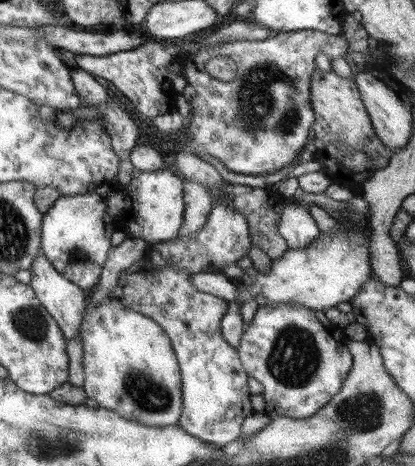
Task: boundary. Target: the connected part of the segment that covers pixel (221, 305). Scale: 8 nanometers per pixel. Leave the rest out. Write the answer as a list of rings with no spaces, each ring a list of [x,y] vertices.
[[[146,253],[141,259],[132,263],[119,273],[119,282],[111,292],[111,298],[117,298],[123,305],[135,310],[157,322],[167,333],[175,353],[181,375],[182,413],[178,427],[181,427],[193,437],[201,441],[222,447],[229,441],[241,437],[243,421],[255,411],[249,399],[249,375],[245,372],[238,351],[234,349],[225,336],[221,334],[220,323],[229,308],[228,301],[215,294],[197,290],[191,284],[191,271],[185,270],[179,264],[167,264],[161,270],[155,270],[151,256]]]

